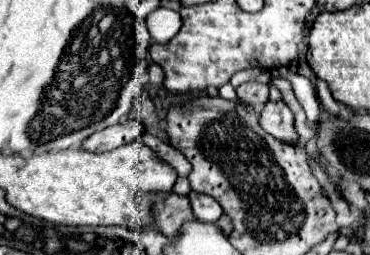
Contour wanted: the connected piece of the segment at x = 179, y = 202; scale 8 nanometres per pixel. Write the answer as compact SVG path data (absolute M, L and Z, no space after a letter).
M169 191L169 195L165 199L159 197L151 203L155 203L151 207L153 207L153 213L157 213L157 215L153 215L155 219L153 219L151 227L159 229L167 237L173 237L187 219L193 219L189 195L177 195L175 191Z

